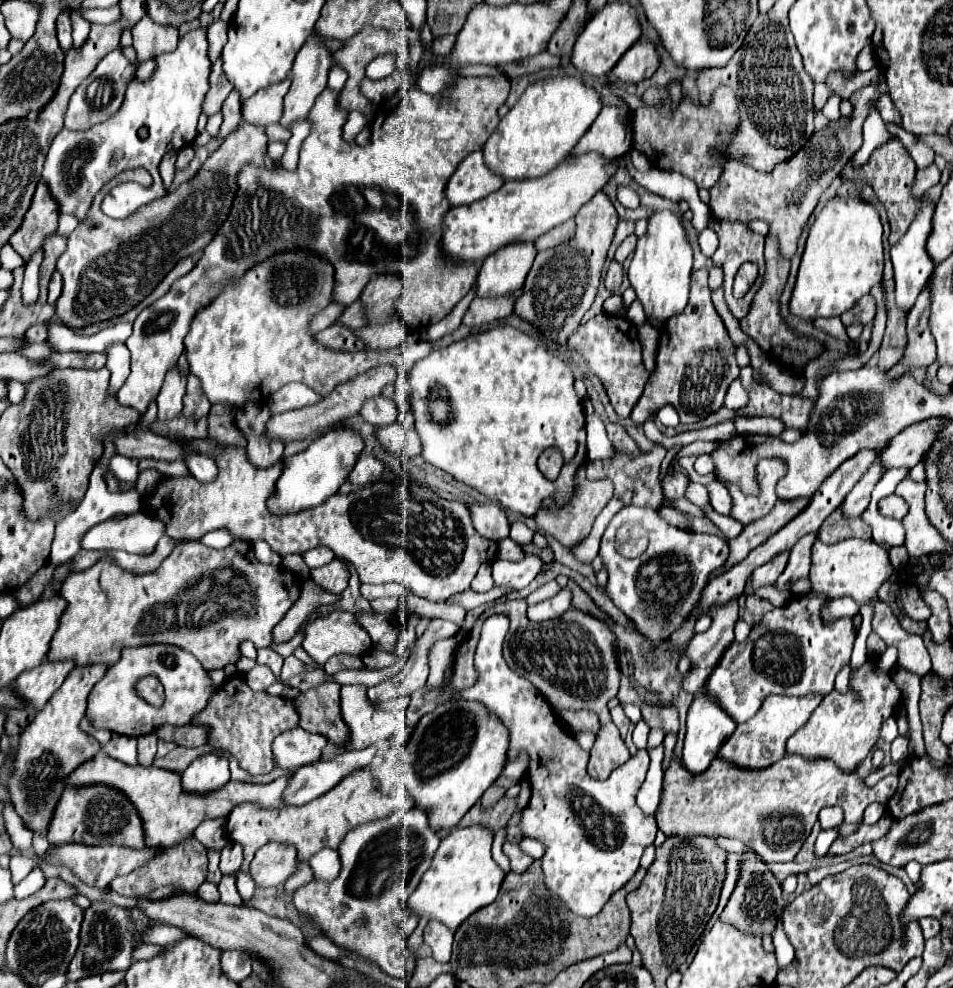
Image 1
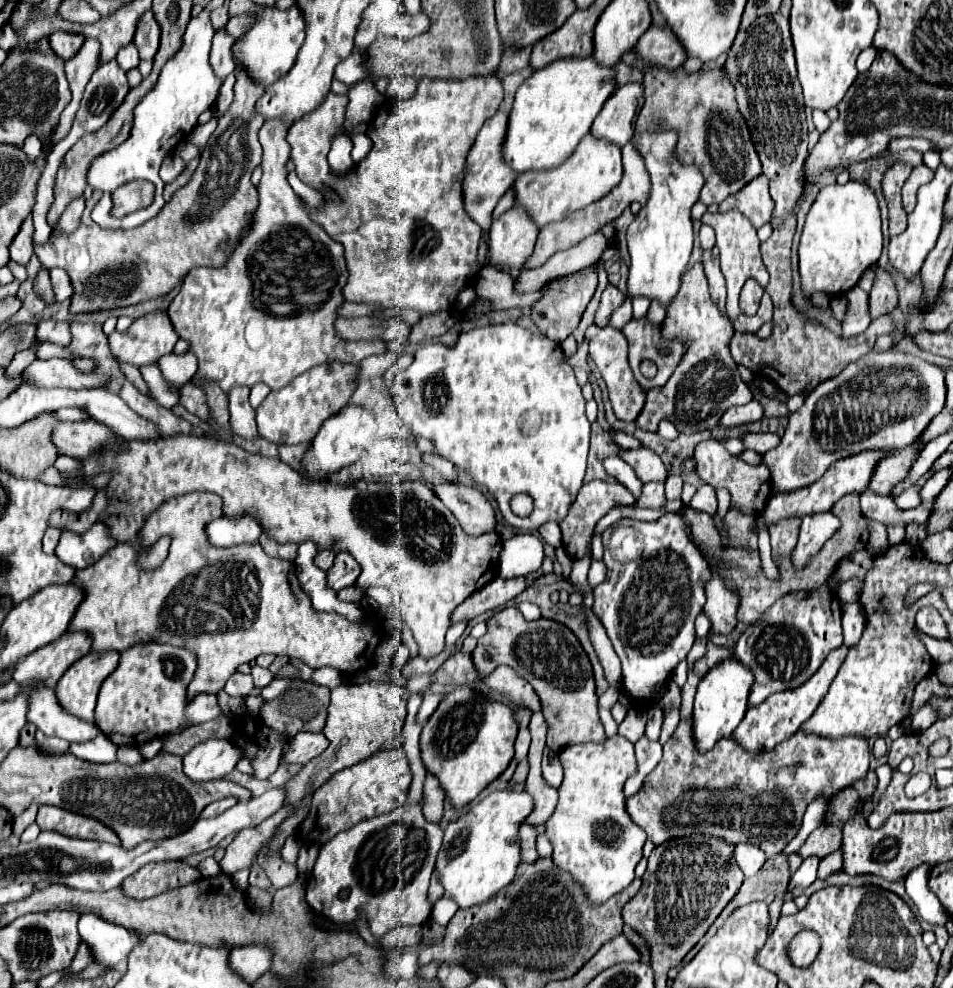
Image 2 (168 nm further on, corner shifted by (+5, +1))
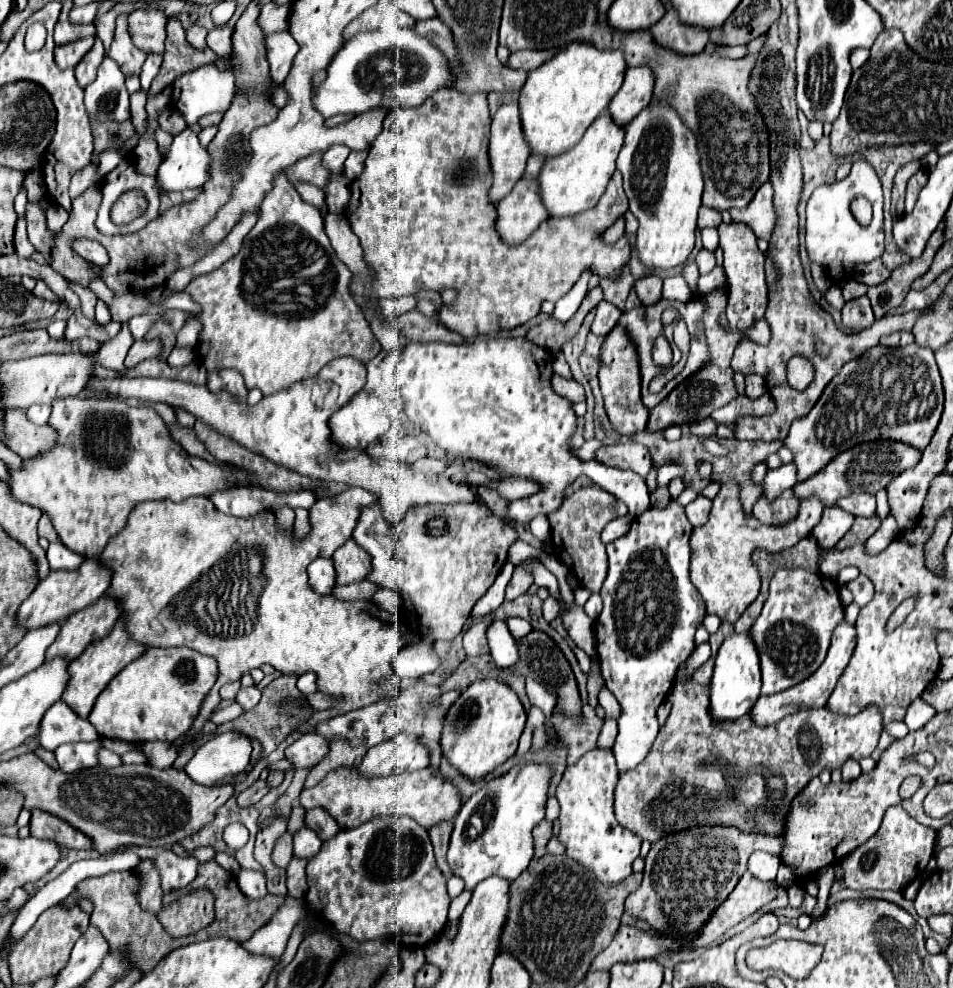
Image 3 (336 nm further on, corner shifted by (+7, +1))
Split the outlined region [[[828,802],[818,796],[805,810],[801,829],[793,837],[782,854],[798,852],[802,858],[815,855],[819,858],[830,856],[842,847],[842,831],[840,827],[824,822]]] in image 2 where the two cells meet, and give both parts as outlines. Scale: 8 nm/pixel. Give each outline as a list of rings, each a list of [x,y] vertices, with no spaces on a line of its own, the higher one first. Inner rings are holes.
[[[818,796],[816,800],[813,800],[811,804],[805,810],[801,829],[798,831],[798,835],[793,837],[793,840],[789,842],[786,849],[783,849],[782,854],[791,854],[798,852],[798,849],[805,843],[807,837],[811,835],[812,831],[824,822],[825,812],[827,812],[828,802],[822,796]]]
[[[821,822],[819,827],[812,831],[805,843],[798,849],[802,858],[815,855],[819,858],[830,856],[836,849],[842,847],[842,831],[840,827]]]

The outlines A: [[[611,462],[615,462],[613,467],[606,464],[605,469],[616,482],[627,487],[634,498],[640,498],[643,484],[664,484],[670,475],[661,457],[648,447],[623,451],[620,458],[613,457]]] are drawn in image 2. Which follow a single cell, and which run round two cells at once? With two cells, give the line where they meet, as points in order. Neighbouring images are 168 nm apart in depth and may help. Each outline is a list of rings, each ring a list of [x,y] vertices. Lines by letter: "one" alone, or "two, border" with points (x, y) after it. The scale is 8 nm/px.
A: two, border (619, 458), (622, 458), (644, 483)

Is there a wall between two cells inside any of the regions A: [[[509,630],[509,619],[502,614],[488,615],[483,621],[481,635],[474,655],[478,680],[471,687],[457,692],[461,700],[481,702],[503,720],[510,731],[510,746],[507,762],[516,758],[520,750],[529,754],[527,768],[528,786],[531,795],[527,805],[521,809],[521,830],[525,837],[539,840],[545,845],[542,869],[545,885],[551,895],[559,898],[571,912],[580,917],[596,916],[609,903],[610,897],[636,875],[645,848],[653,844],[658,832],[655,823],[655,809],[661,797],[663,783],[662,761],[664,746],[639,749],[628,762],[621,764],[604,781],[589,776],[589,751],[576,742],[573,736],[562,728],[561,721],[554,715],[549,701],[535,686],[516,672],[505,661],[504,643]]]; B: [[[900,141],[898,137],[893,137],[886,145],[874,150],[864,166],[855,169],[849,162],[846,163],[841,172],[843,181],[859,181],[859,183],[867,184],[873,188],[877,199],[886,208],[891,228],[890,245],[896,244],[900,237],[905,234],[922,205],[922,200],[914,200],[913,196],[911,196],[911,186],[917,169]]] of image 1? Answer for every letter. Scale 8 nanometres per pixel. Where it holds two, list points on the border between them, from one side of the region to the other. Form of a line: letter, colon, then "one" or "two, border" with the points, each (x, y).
A: two, border (647, 749), (648, 768), (634, 798), (635, 803), (646, 814), (653, 815)
B: one

